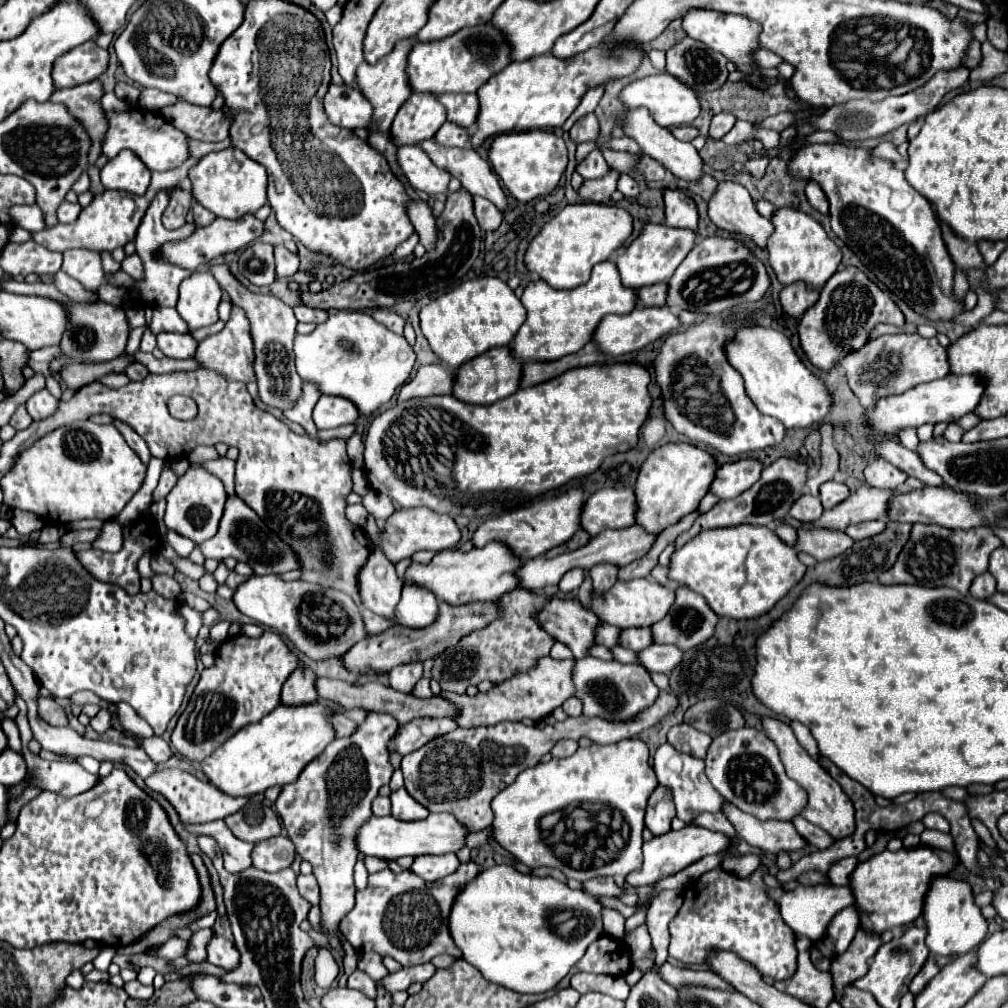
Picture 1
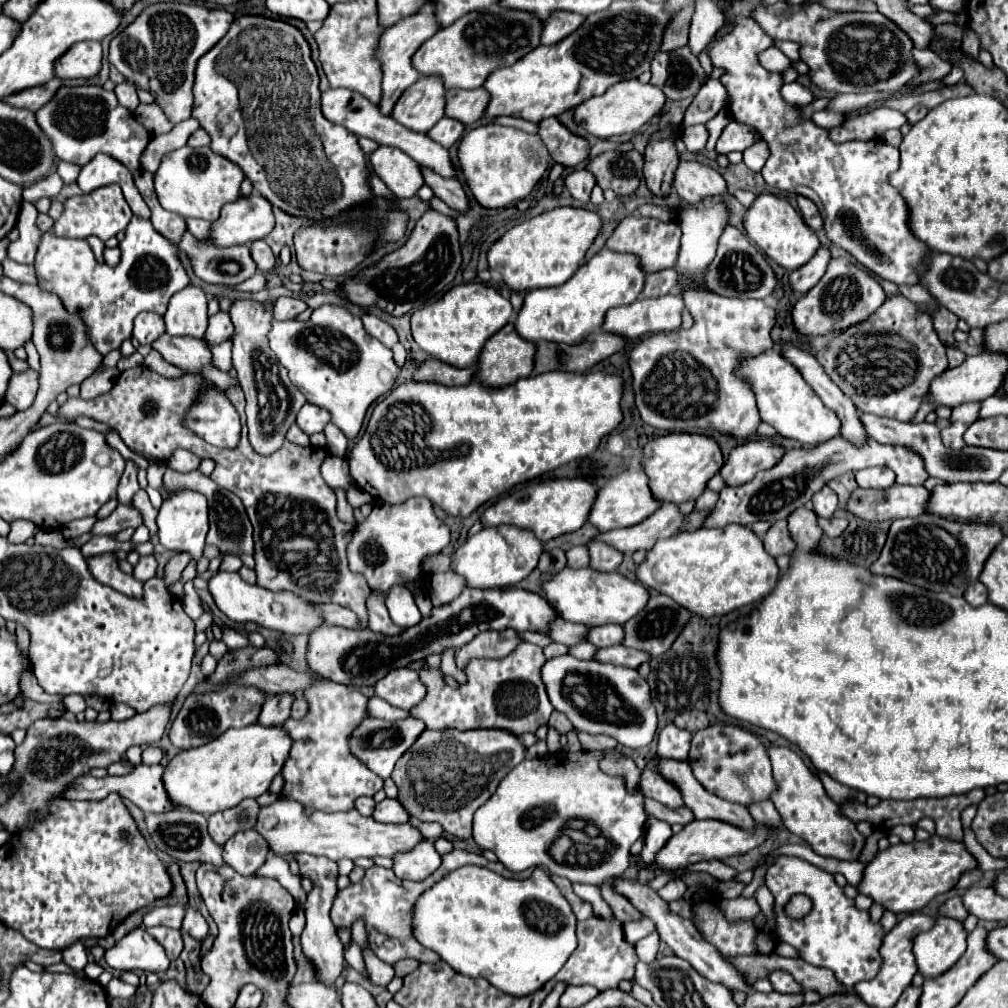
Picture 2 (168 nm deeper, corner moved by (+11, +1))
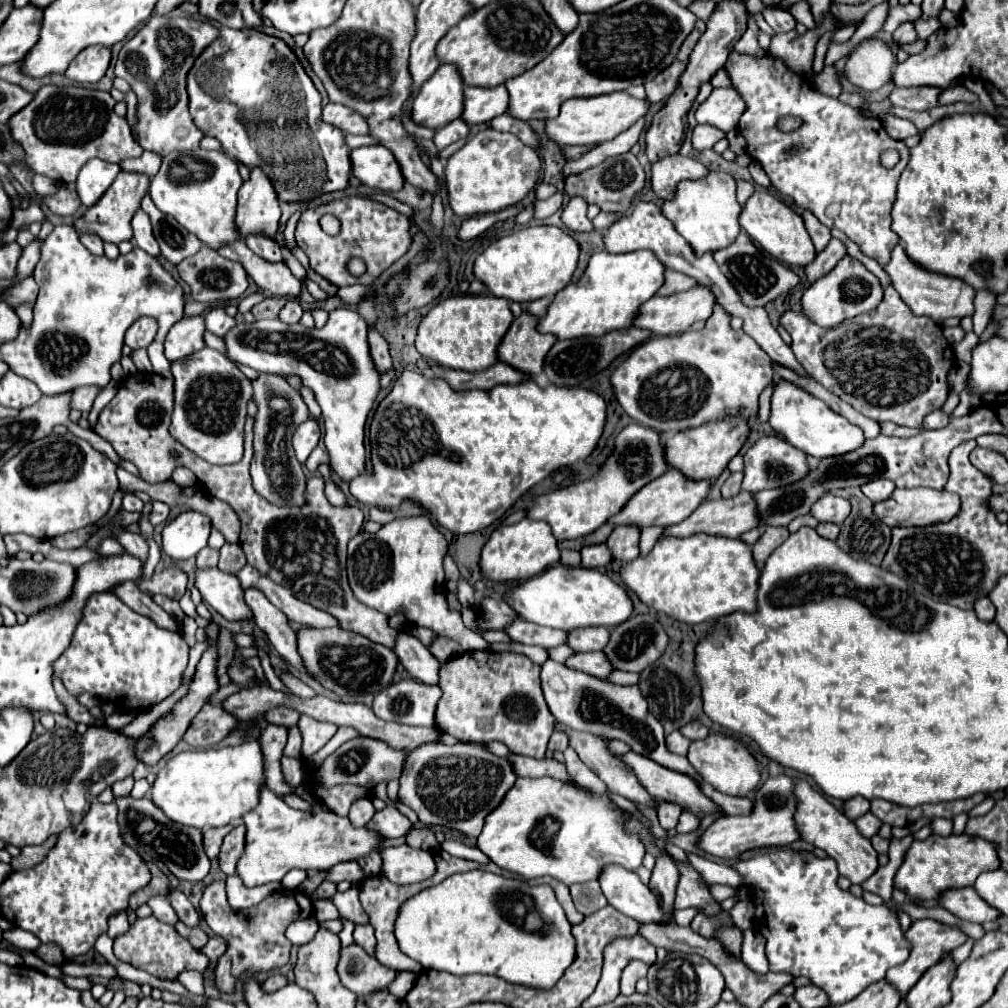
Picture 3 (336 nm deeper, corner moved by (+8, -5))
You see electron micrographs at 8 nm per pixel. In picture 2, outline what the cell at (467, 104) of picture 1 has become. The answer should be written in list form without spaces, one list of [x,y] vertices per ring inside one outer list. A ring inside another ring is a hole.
[[[484,87],[478,89],[448,89],[446,91],[446,115],[462,121],[464,125],[476,123],[490,103],[488,91]]]

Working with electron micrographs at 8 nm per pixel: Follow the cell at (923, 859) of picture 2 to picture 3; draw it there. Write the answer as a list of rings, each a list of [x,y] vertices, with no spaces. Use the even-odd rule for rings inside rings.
[[[931,835],[925,841],[913,841],[909,851],[905,853],[901,867],[893,877],[893,887],[901,889],[907,899],[917,905],[919,901],[937,899],[947,889],[971,887],[979,873],[995,869],[999,869],[999,857],[993,843],[969,835]]]

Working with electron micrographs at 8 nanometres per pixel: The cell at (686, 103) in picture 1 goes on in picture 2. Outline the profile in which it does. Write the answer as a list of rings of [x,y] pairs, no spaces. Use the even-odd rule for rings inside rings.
[[[638,79],[632,81],[620,81],[616,85],[610,85],[610,89],[604,95],[592,97],[580,105],[574,107],[574,121],[580,123],[590,135],[598,139],[608,139],[612,135],[622,133],[634,133],[638,131],[646,121],[650,121],[660,109],[664,107],[666,97],[650,83],[640,83]]]

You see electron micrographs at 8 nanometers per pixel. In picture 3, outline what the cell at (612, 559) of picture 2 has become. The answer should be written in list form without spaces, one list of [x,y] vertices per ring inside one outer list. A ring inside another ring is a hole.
[[[615,527],[607,539],[613,561],[633,561],[639,555],[639,529],[635,527]]]

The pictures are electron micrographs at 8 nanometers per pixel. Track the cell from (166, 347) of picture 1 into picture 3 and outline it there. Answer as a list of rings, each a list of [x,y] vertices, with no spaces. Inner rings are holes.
[[[209,347],[195,351],[187,359],[179,359],[179,363],[171,363],[171,373],[175,379],[171,435],[213,465],[239,463],[243,457],[247,401],[251,399],[249,379],[227,357]]]

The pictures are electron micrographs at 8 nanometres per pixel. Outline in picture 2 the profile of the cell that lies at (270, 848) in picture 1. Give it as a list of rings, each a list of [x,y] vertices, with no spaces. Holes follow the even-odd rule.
[[[238,831],[226,843],[222,851],[222,859],[240,875],[252,875],[266,861],[268,847],[264,839],[254,831]]]

